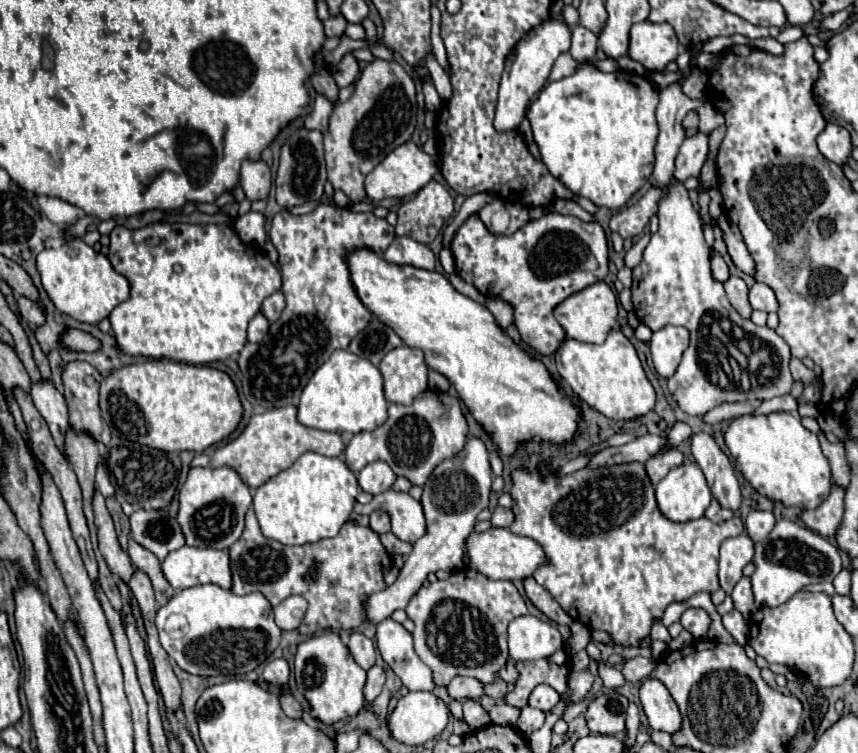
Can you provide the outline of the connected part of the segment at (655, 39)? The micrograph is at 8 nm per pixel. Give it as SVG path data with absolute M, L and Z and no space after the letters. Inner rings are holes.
M645 20L631 28L627 54L647 70L663 70L679 56L679 50L681 46L669 24L653 24Z

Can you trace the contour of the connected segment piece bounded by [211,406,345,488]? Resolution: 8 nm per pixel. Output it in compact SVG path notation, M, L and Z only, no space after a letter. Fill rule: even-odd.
M285 406L285 408L273 408L263 414L253 414L249 424L243 428L243 432L221 446L211 460L211 466L231 466L239 472L239 476L251 486L257 488L265 484L269 478L277 476L285 468L289 468L301 454L305 452L319 452L323 456L341 456L345 452L345 442L341 434L335 432L323 432L303 426L297 420L297 408Z

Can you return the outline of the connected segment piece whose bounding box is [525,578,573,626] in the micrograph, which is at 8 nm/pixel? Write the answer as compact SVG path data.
M535 578L525 580L525 594L535 604L535 608L539 608L555 624L565 624L565 626L573 624L573 618L559 606L559 602L543 586L535 582Z

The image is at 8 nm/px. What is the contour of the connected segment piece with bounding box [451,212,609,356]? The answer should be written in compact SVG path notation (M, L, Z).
M547 212L539 220L531 220L513 236L491 234L481 222L481 218L477 214L471 214L463 222L463 226L455 232L451 240L451 252L455 258L455 270L465 282L473 284L485 296L501 298L513 306L513 314L515 314L513 324L517 326L521 340L541 356L551 356L565 340L565 330L561 328L561 324L553 314L555 308L571 294L595 282L601 282L607 276L607 262L609 262L607 236L601 224L597 222L587 224L575 216L563 216L559 212Z

